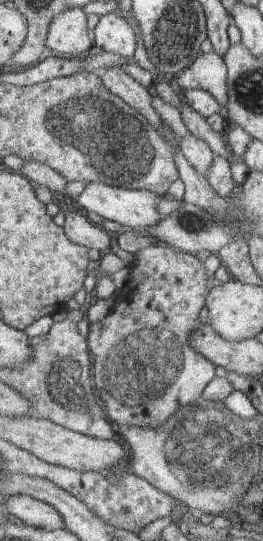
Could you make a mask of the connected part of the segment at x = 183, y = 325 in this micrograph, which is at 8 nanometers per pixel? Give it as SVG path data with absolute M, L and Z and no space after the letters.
M161 242L158 246L152 246L152 248L144 248L144 250L135 254L134 263L129 267L122 280L123 293L116 299L109 313L102 320L90 324L88 333L89 350L92 351L96 363L94 382L98 385L97 391L104 399L111 420L115 421L121 431L132 428L133 425L160 429L166 423L166 420L177 414L180 408L198 402L202 398L206 386L217 377L216 364L212 360L208 360L206 356L202 356L200 352L196 352L196 348L192 348L192 335L202 325L200 312L204 312L204 306L207 306L207 296L211 291L208 284L211 279L212 277L209 277L208 272L206 272L204 262L200 262L192 253L178 251L164 242Z

